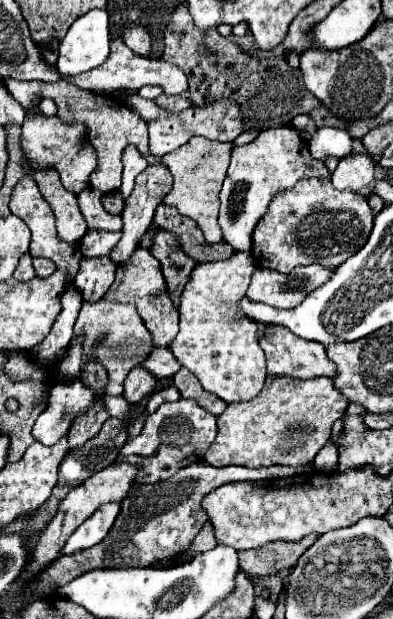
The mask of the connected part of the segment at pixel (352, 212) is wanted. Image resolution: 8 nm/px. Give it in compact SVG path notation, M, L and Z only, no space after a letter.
M302 179L292 189L278 193L270 209L254 229L252 257L258 267L290 273L296 265L320 263L338 267L348 257L358 253L372 231L372 209L368 199L352 193L338 191L330 181Z

